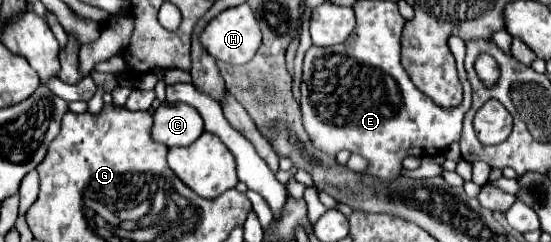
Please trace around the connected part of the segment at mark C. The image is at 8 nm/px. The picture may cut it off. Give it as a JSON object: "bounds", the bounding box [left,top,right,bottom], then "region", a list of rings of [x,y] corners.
{"bounds":[152,103,204,147],"region":[[[162,103],[154,111],[152,139],[166,147],[188,147],[204,133],[204,121],[190,105]]]}

